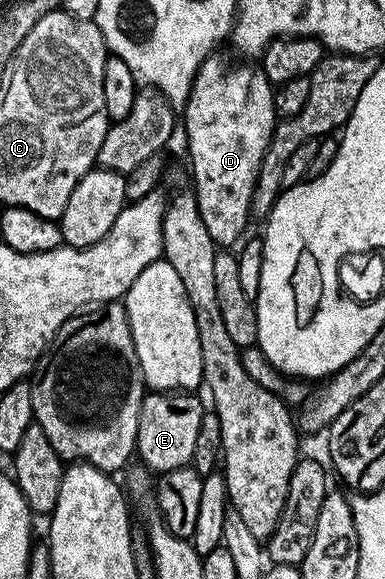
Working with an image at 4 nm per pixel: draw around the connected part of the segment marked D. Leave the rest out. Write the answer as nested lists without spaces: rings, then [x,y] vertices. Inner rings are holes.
[[[213,54],[208,59],[202,62],[202,66],[198,70],[198,74],[194,78],[192,83],[192,92],[188,96],[188,102],[182,109],[182,132],[188,135],[188,156],[192,159],[192,184],[196,194],[196,201],[198,202],[198,214],[202,214],[202,223],[206,225],[206,230],[210,234],[210,238],[218,246],[236,246],[241,243],[244,231],[248,228],[248,220],[252,216],[252,195],[254,194],[254,186],[256,185],[256,179],[258,178],[258,170],[262,166],[262,158],[266,154],[266,146],[270,142],[272,137],[272,131],[276,129],[278,123],[278,117],[274,110],[274,98],[272,93],[274,91],[274,85],[269,82],[264,73],[263,67],[256,66],[251,68],[251,63],[240,62],[237,68],[228,68],[228,64],[224,60],[219,60],[219,55]]]

